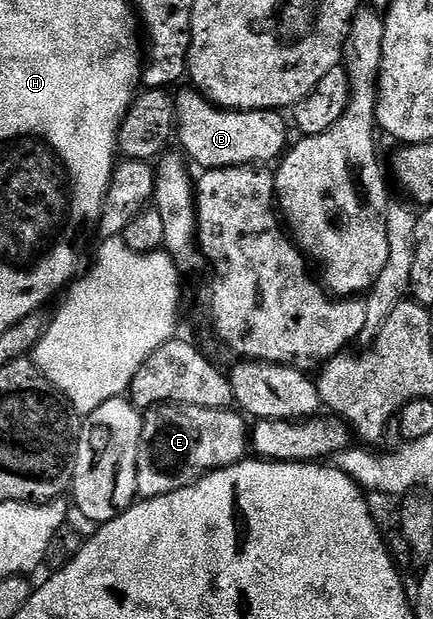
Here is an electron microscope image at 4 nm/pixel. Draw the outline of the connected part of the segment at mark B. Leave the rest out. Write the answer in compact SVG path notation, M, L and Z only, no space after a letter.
M187 87L187 89L184 90L182 94L180 95L177 94L177 96L174 97L174 107L176 110L177 144L179 143L182 144L182 146L180 146L181 152L185 154L185 156L189 158L191 162L193 162L192 160L194 160L195 163L199 165L200 167L199 170L205 171L207 169L231 169L232 167L236 167L237 165L248 165L251 167L258 167L258 166L261 166L263 163L270 163L266 161L275 160L274 162L277 162L279 158L281 158L283 154L287 152L288 140L286 141L286 125L288 129L288 121L287 121L287 118L286 118L286 121L284 118L282 118L285 116L283 116L281 112L271 111L268 109L254 109L252 110L251 113L249 113L248 111L244 111L243 109L239 109L237 111L231 111L229 109L220 109L211 105L210 102L205 100L202 94L199 93L198 90L193 87Z

